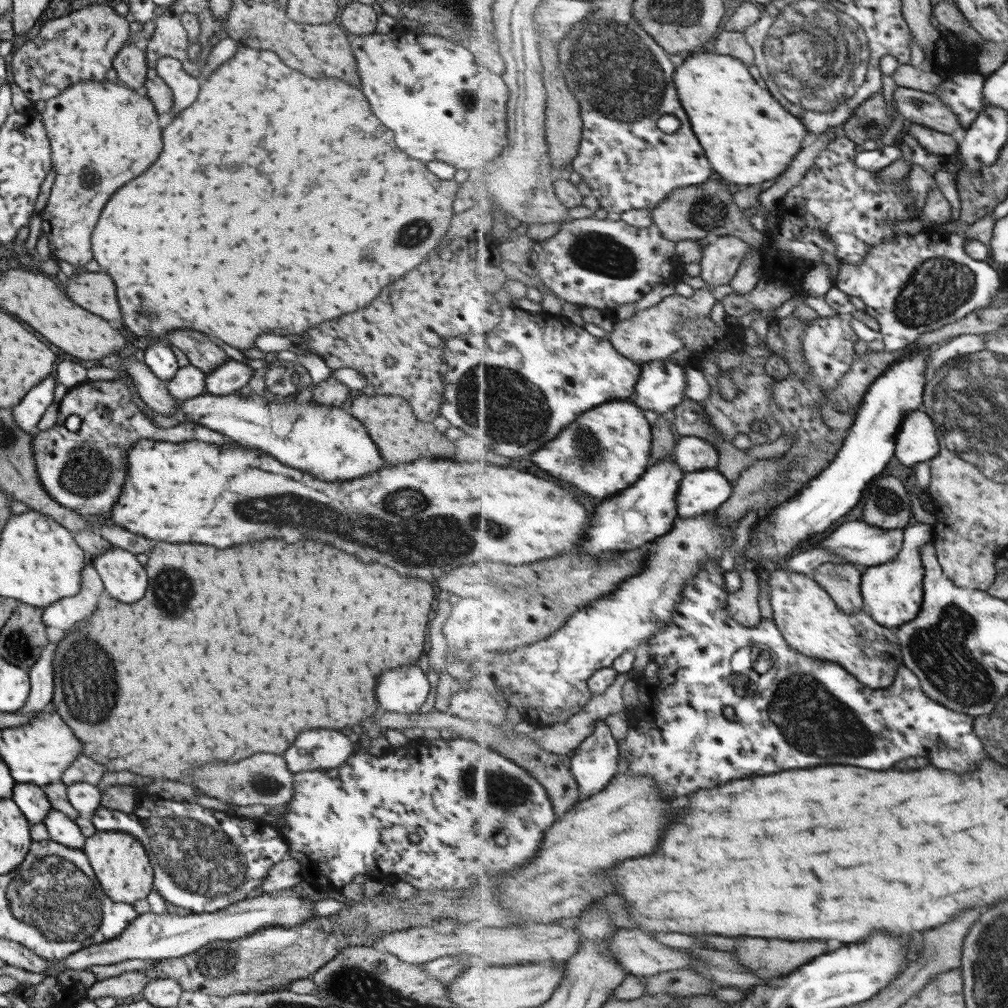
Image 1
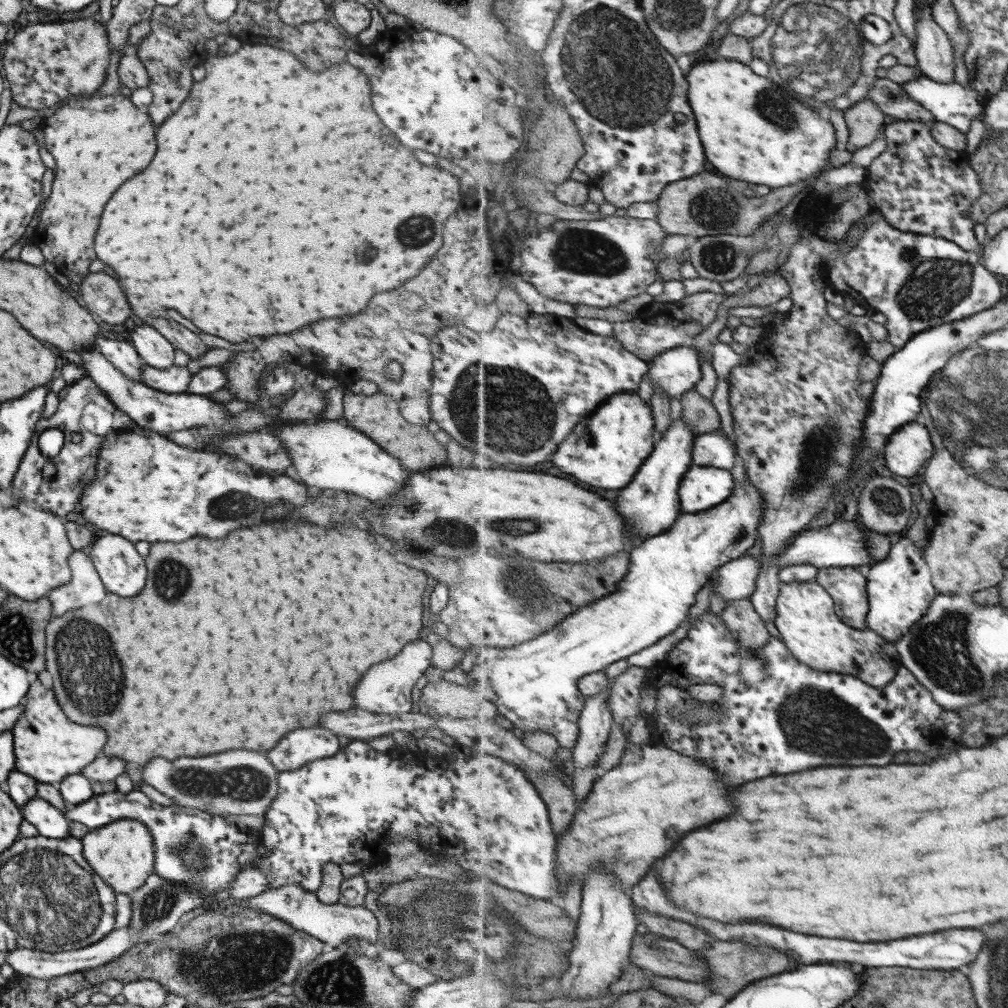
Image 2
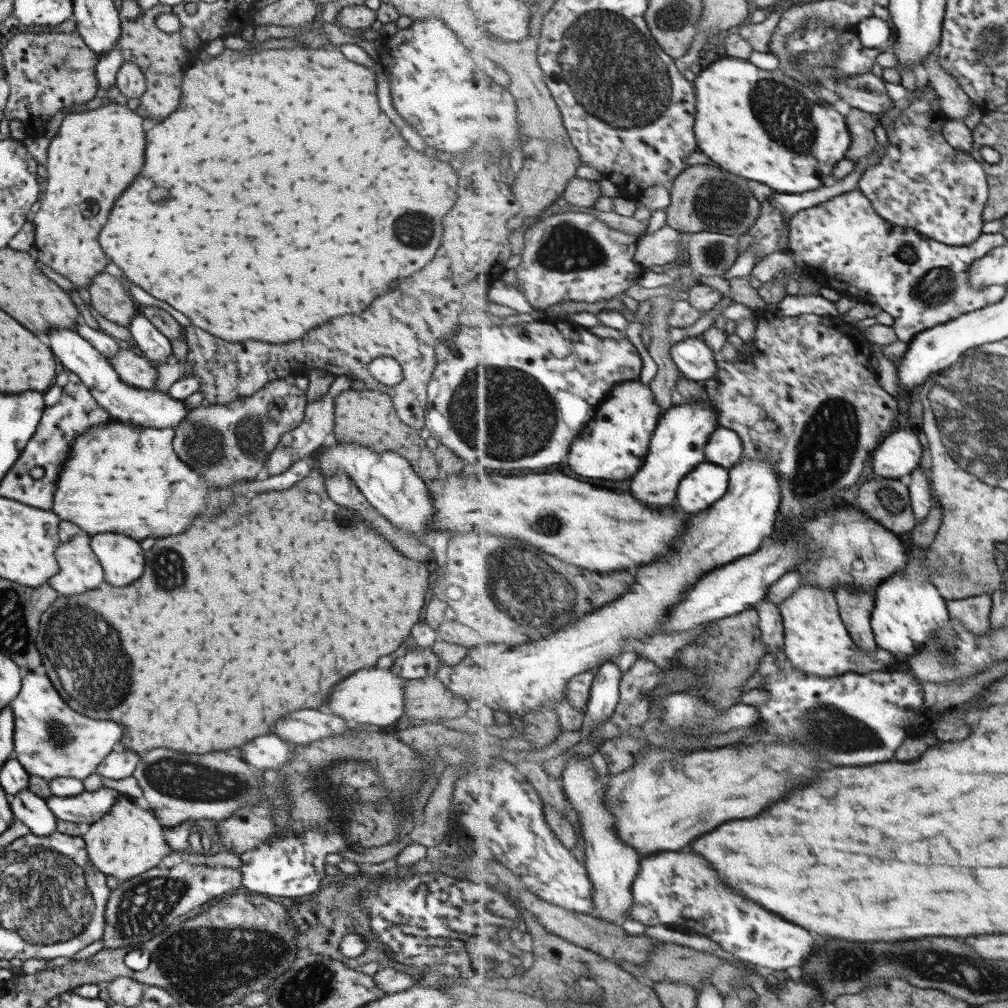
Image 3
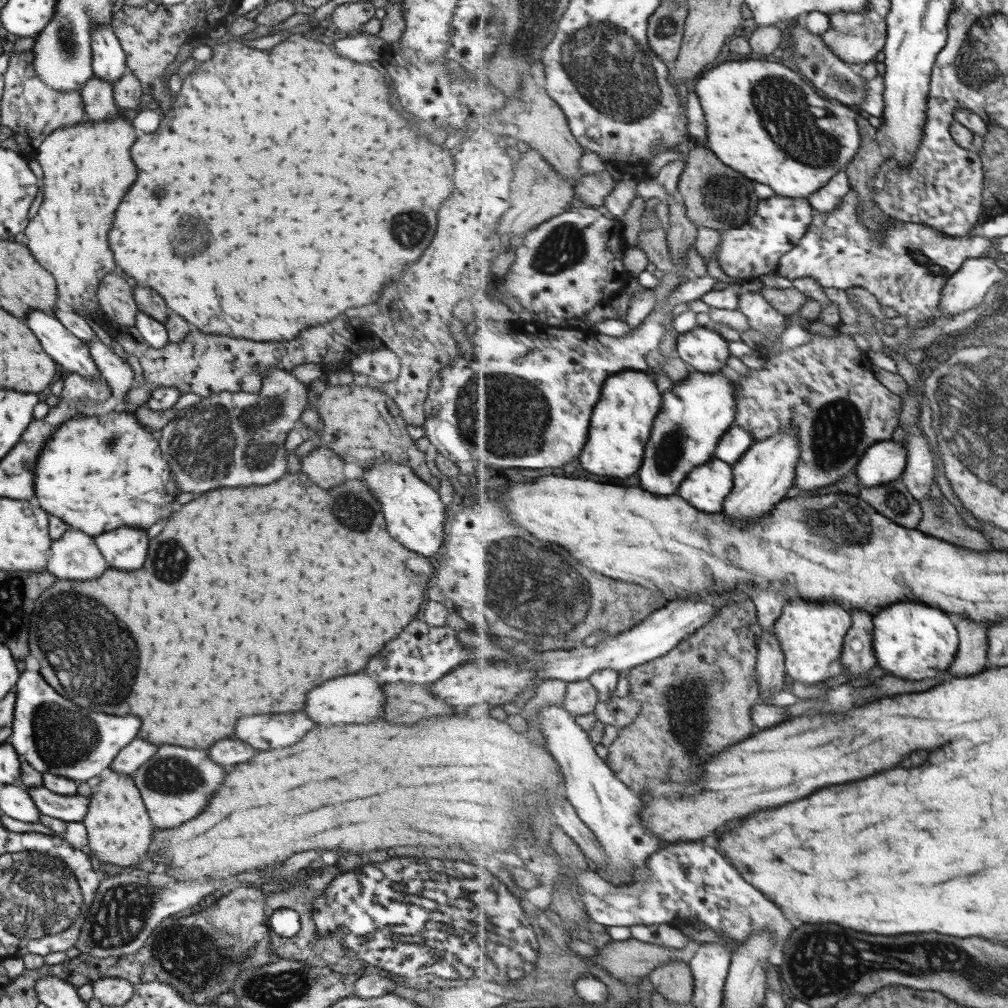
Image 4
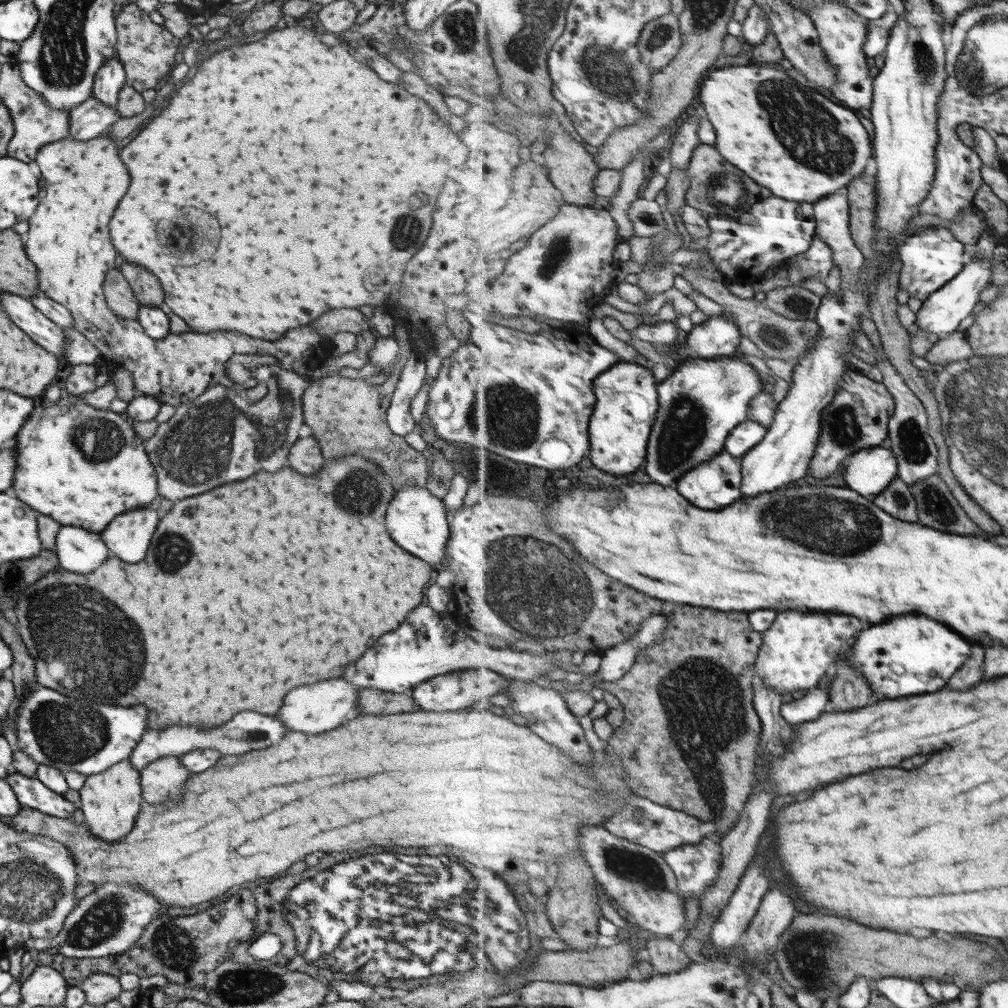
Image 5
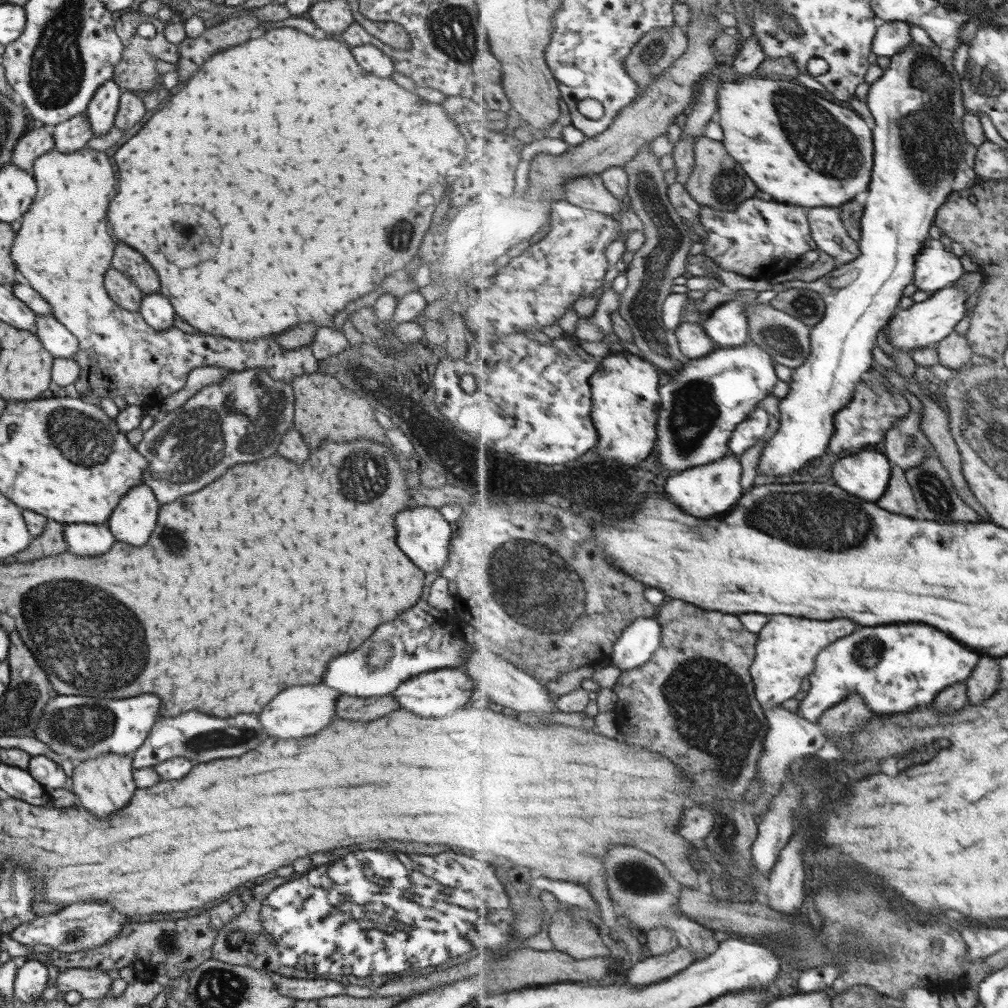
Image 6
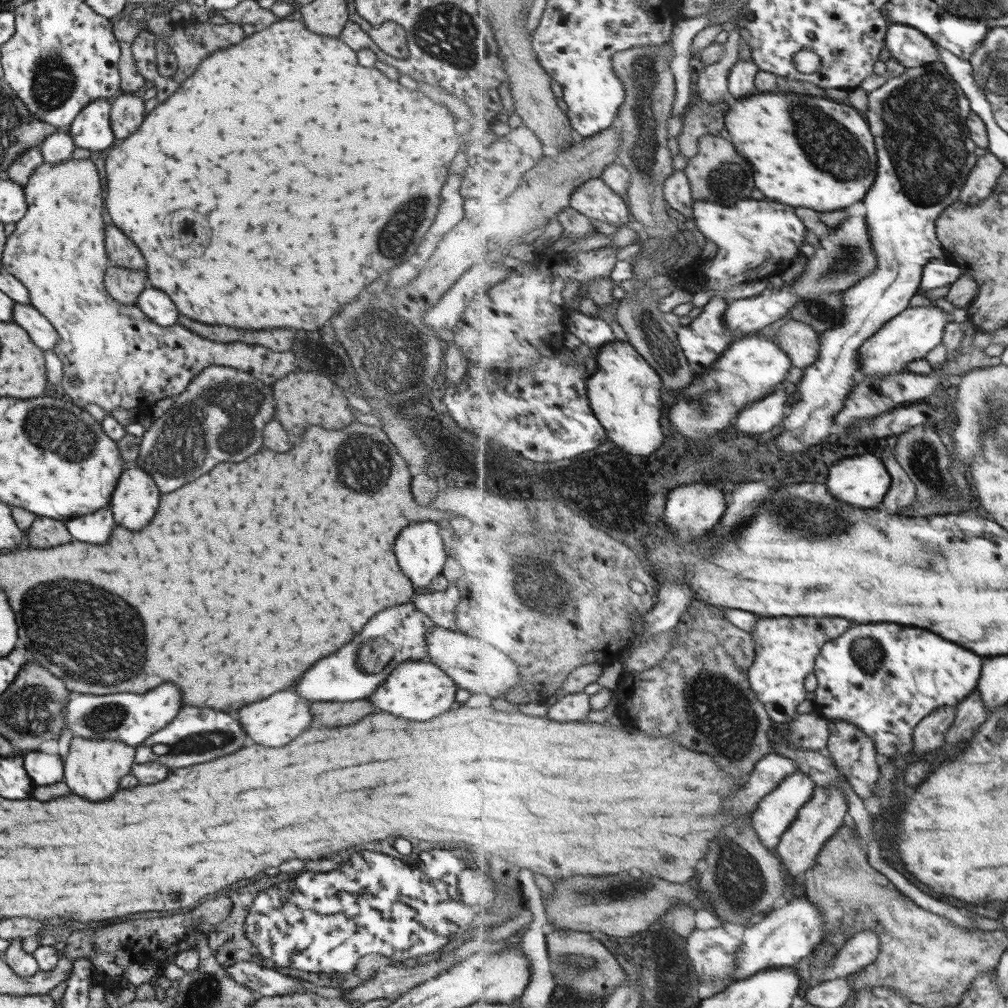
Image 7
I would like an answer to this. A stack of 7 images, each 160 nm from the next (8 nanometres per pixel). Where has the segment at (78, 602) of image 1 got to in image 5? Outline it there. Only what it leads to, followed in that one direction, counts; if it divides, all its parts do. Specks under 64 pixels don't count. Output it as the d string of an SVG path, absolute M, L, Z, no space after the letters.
M63 526L56 535L55 551L59 568L74 574L96 572L110 557L101 533L93 533L84 527Z

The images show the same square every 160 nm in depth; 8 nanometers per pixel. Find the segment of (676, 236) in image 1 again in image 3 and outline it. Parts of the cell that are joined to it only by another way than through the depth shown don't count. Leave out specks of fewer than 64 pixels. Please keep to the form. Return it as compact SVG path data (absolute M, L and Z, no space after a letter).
M697 164L688 167L673 183L673 203L668 208L667 225L676 230L694 234L710 231L710 226L698 216L696 198L702 186L712 180L728 180L732 174L714 164Z

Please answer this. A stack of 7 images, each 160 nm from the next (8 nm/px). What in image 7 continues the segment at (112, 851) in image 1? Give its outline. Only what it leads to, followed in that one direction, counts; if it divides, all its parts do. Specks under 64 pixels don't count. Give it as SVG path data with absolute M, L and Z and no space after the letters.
M73 737L68 756L63 758L63 781L72 793L92 800L103 801L110 798L118 789L123 776L130 774L131 766L135 762L135 748L115 740L94 740L84 737Z

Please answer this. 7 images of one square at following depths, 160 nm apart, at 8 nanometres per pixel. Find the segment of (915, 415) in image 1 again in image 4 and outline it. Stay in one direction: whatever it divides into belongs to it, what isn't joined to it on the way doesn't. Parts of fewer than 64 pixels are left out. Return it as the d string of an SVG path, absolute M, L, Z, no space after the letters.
M893 440L882 441L871 446L858 465L857 476L860 482L874 488L903 477L909 465L907 443Z

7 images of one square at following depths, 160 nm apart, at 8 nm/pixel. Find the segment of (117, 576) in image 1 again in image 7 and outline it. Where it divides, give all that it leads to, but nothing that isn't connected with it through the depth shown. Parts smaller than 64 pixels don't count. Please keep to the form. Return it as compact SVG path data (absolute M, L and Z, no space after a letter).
M138 465L125 467L111 494L110 508L116 524L128 530L144 528L158 510L159 488Z

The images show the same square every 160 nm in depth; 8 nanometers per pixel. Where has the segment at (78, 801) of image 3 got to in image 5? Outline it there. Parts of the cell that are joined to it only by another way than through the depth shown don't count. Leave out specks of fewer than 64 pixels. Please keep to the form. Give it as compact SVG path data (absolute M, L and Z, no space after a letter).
M10 770L4 779L13 790L18 802L24 807L58 818L71 817L77 808L74 803L70 803L63 795L50 790L35 776L27 777Z

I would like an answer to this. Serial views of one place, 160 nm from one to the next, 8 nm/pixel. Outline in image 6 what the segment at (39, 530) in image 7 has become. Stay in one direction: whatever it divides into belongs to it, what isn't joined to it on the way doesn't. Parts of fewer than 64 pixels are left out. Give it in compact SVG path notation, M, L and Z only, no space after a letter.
M48 520L44 530L38 536L33 537L26 550L16 553L12 561L28 564L28 562L36 562L36 560L66 552L69 550L68 543L63 535L66 527L67 525L64 523Z

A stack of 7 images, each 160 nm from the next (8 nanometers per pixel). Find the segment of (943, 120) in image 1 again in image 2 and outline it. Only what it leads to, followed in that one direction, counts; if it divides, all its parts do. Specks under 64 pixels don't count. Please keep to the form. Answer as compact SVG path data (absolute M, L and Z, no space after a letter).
M888 77L879 78L868 99L878 103L880 109L887 116L891 116L891 119L917 120L928 124L935 124L939 121L932 111L914 101L914 98L904 89L904 85L894 82Z

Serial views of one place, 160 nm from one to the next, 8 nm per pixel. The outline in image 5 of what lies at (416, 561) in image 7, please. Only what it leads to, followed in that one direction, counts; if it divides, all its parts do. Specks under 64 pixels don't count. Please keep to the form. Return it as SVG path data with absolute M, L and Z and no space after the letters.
M417 484L395 486L395 497L390 502L386 514L386 528L400 548L422 558L428 565L440 569L444 558L448 556L447 542L451 535L448 517L452 504L453 501L440 500L428 489Z

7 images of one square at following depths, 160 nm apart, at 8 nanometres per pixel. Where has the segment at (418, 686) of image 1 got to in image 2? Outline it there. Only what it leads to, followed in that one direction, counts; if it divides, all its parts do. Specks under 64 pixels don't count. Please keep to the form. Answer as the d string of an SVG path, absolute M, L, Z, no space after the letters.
M414 640L404 646L404 650L398 654L398 658L390 658L386 662L374 664L362 680L354 688L354 702L360 710L376 712L376 714L404 714L413 709L412 688L416 686L418 678L424 675L430 666L433 655L430 643L424 640Z

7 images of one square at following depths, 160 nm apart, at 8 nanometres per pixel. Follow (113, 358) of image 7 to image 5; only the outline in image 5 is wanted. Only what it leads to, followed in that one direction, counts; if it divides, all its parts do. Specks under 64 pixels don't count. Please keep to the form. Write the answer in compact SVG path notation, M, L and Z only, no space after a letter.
M104 133L86 142L74 141L70 138L62 139L45 145L38 151L35 161L45 180L45 188L35 214L27 220L28 239L24 241L27 257L37 268L38 288L41 294L59 302L70 311L74 321L73 327L100 351L100 358L96 360L95 365L104 368L110 377L118 368L126 368L133 378L135 390L144 395L156 396L158 402L171 404L177 409L192 402L208 387L214 385L233 387L226 375L226 362L234 354L260 354L260 356L268 354L280 362L279 366L282 370L294 371L301 376L309 375L311 370L318 368L329 355L329 340L324 336L318 336L310 328L288 330L280 340L270 342L270 346L266 346L264 340L246 338L244 334L234 334L234 332L198 333L194 330L180 334L170 332L164 338L156 340L146 334L138 320L118 316L107 305L104 293L105 274L115 268L116 256L118 256L108 234L108 222L130 184L128 170L118 158L117 142Z

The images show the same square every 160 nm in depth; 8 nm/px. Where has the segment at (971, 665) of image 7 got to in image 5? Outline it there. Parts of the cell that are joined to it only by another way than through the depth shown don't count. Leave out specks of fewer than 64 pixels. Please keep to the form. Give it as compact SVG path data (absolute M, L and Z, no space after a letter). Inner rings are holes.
M898 616L864 630L852 643L845 650L847 662L870 681L881 701L940 693L973 656L972 644L962 634L928 616ZM831 685L827 689L819 689L820 686L809 689L806 696L797 695L797 699L791 703L785 704L782 708L784 716L795 725L804 722L812 722L818 720L825 712L829 704L832 702Z

